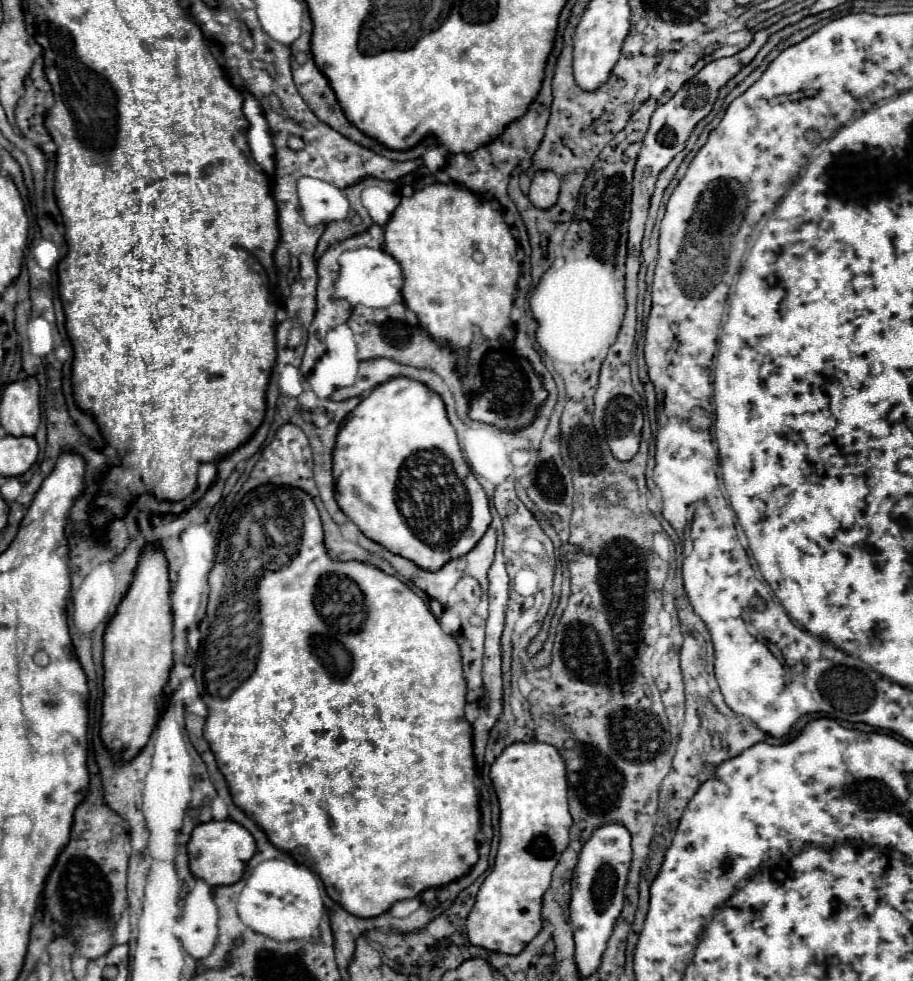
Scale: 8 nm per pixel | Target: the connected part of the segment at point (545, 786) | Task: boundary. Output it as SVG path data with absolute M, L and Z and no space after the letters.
M513 743L491 765L491 781L501 807L501 839L495 867L483 881L467 919L467 933L475 947L519 955L543 929L543 895L561 853L569 845L573 819L567 805L567 767L553 745Z

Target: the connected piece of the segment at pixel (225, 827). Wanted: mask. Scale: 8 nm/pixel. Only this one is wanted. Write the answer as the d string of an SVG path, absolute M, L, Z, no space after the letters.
M229 819L209 821L193 829L191 841L187 843L187 853L189 853L191 873L197 879L203 879L211 887L223 887L223 885L233 885L243 877L245 865L255 853L255 841L251 833L235 821L229 821Z

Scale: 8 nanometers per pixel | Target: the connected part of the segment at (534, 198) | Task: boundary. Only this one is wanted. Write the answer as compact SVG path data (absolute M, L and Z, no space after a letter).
M543 171L533 177L531 189L529 189L529 199L537 209L551 209L557 203L559 197L559 177L555 173Z

